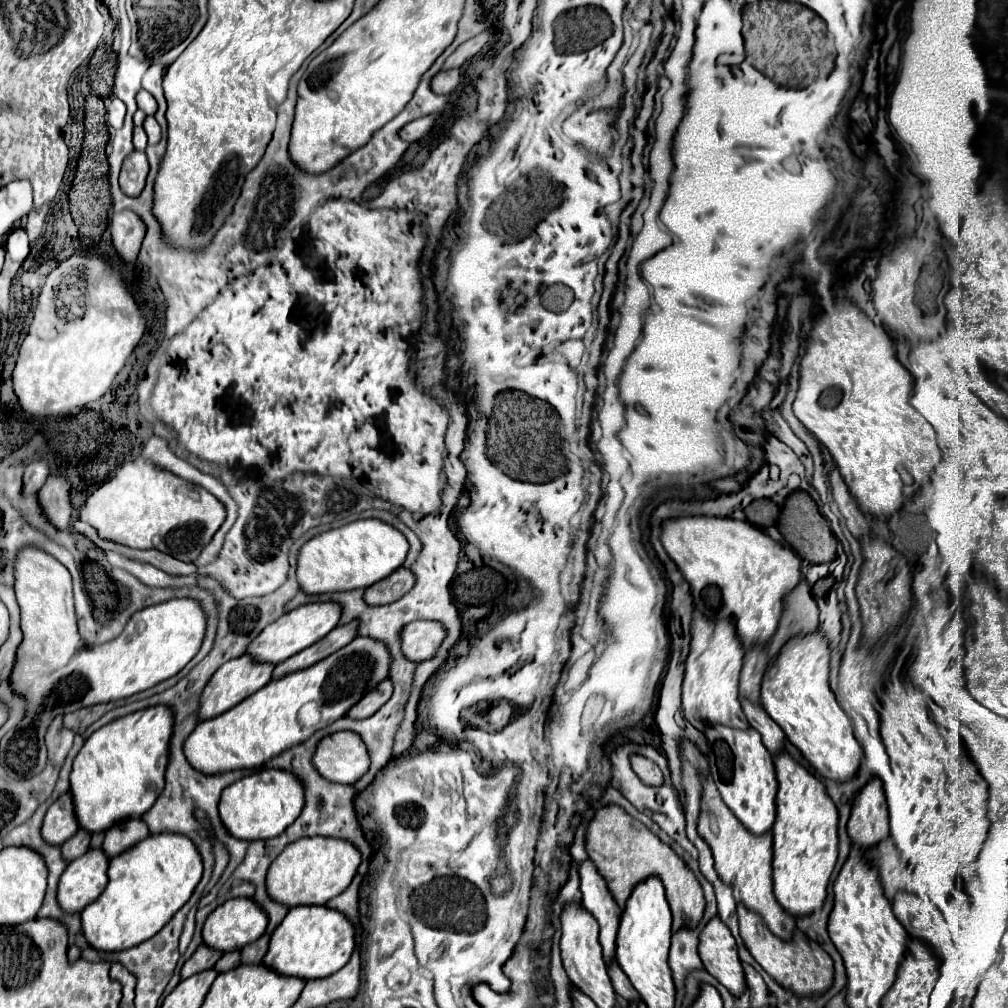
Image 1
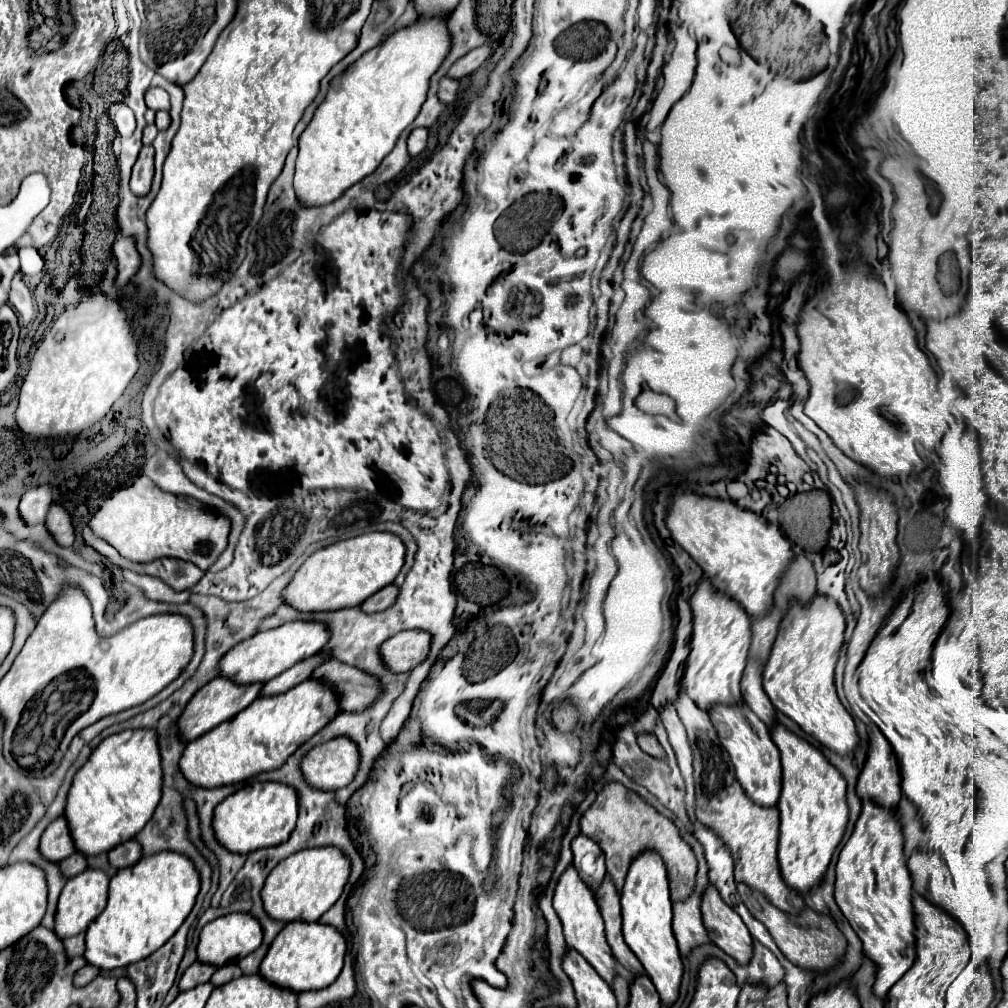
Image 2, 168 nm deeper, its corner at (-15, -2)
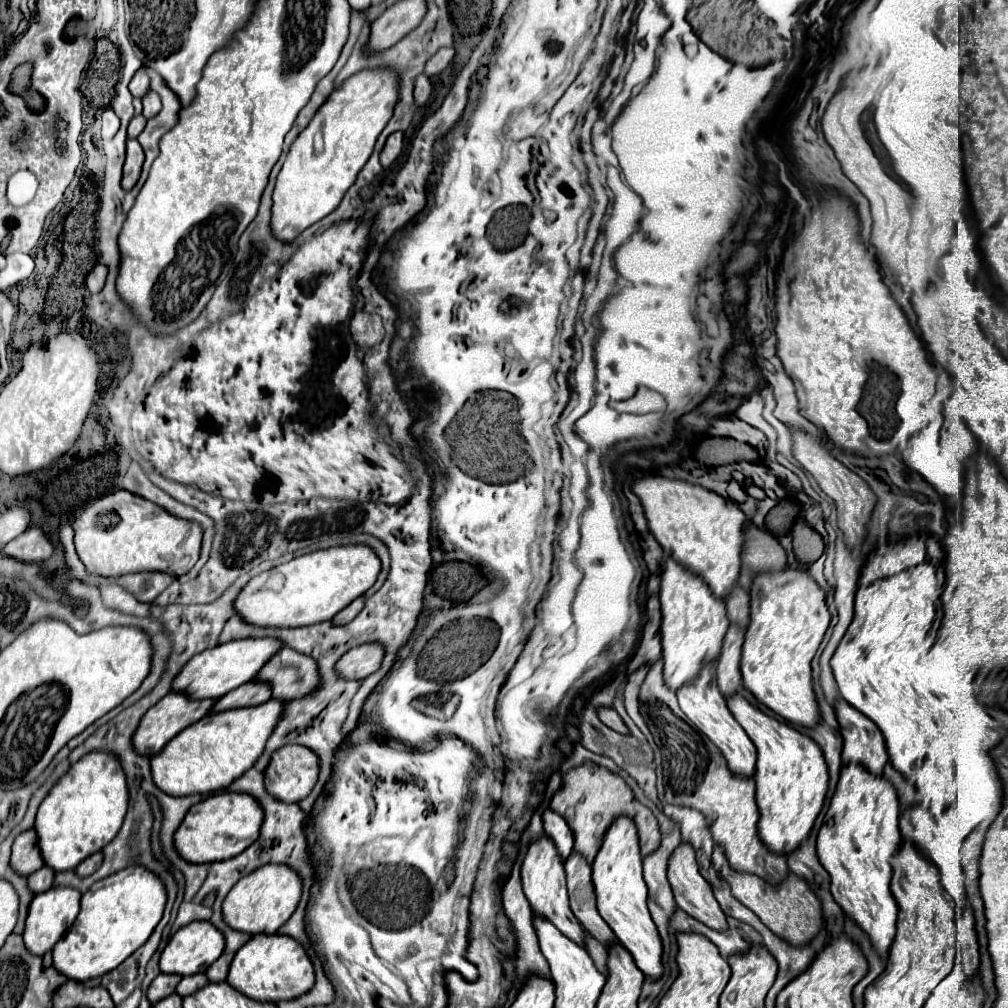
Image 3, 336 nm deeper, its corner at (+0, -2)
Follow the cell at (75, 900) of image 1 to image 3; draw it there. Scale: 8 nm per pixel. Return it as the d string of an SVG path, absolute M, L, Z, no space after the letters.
M55 886L45 894L37 894L29 906L27 926L23 934L25 946L39 956L49 952L57 944L57 940L61 940L61 936L69 930L69 926L75 922L79 914L79 904L81 904L81 892L73 886Z

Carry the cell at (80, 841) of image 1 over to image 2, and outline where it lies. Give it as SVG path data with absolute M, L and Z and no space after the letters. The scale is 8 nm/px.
M78 852L68 856L64 862L60 862L60 872L64 878L74 878L76 874L80 874L84 870L86 870L86 858L80 856Z

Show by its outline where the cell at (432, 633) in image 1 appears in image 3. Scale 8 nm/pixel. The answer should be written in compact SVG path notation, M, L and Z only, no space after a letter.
M379 642L355 646L337 662L337 672L341 678L347 680L363 680L381 668L383 656L385 646L381 646Z

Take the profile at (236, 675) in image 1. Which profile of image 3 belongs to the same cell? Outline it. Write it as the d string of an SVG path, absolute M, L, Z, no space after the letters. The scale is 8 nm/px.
M169 692L161 702L157 702L153 708L149 708L149 712L143 716L143 720L133 736L135 750L143 756L159 754L165 748L165 744L169 740L173 740L179 732L183 732L193 722L199 722L207 714L211 714L215 702L217 702L215 698L213 700L211 698L209 700L195 700L195 698L189 698L185 692Z

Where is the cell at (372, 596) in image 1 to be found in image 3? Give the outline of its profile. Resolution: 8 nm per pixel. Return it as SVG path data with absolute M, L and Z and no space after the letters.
M363 596L353 600L345 610L341 610L341 614L337 614L337 618L333 618L333 624L347 624L347 622L351 622L363 610L363 606L365 606L365 598Z

